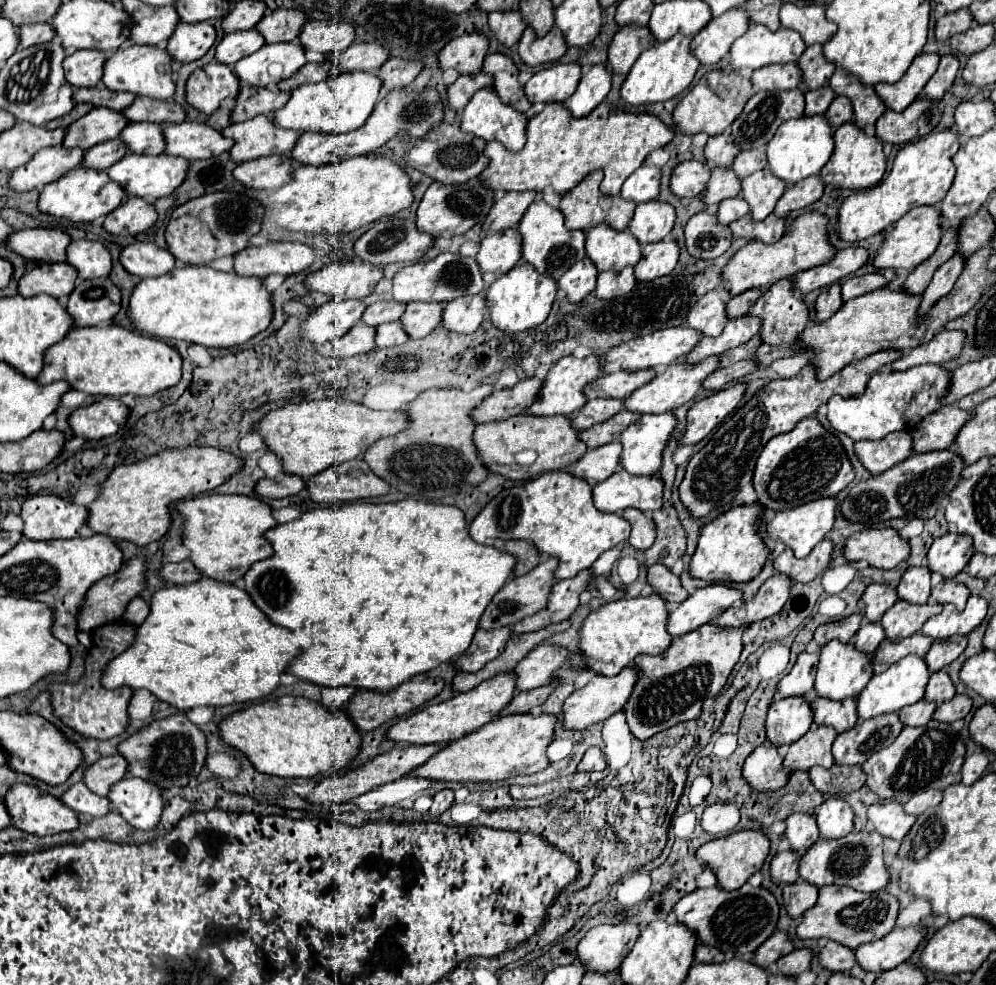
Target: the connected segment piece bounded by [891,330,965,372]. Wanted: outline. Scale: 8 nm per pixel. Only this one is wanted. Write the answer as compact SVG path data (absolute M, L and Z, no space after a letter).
M941 330L929 342L905 352L897 362L891 364L891 370L901 372L919 364L943 364L947 360L953 360L955 356L959 356L963 348L963 340L965 334L961 330L953 330L953 332Z

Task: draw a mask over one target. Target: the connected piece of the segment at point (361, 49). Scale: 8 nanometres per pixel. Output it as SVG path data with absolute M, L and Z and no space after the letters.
M367 42L351 44L339 58L337 58L337 72L351 72L351 70L365 70L377 72L385 60L389 58L389 50L385 46L375 46Z

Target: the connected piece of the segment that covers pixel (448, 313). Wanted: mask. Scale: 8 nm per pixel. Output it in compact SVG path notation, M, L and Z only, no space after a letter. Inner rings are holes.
M485 294L461 296L445 306L443 326L457 334L473 334L487 316Z

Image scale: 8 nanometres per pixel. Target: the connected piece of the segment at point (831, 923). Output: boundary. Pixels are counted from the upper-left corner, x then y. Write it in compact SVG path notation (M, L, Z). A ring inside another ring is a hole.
M825 886L819 888L819 900L817 904L807 910L801 918L801 924L797 926L797 936L799 938L827 938L835 940L847 948L857 948L861 944L873 942L889 934L895 926L899 914L899 902L895 896L889 892L857 892L849 886Z

